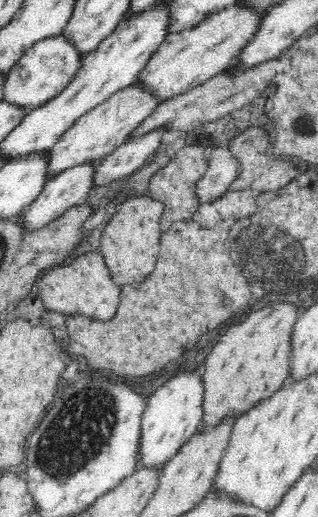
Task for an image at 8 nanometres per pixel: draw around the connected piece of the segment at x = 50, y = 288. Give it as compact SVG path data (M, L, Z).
M98 245L97 249L51 269L37 284L41 300L50 311L57 310L57 314L65 312L69 316L79 313L87 314L89 318L113 318L119 304L119 286L111 280L111 272Z

